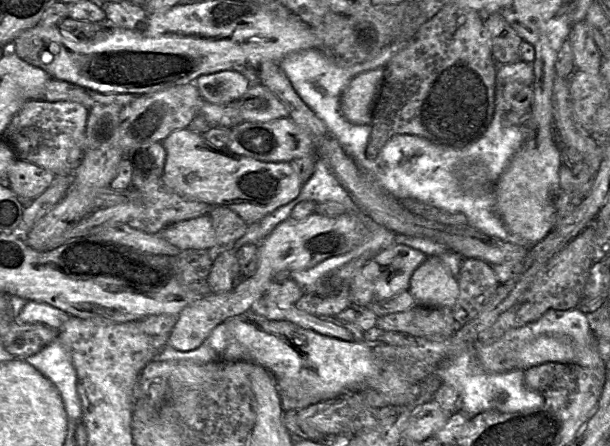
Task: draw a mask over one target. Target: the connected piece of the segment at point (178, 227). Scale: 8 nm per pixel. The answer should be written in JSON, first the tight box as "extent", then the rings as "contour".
{"extent":[161,216,223,249],"contour":[[[210,216],[173,223],[165,227],[161,235],[181,249],[211,249],[223,247],[217,243]]]}

